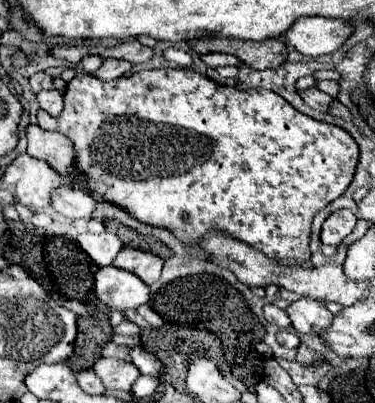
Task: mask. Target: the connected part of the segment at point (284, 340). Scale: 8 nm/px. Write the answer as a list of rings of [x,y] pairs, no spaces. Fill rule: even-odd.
[[[286,329],[278,331],[276,339],[278,339],[278,343],[280,343],[282,347],[288,347],[288,349],[296,349],[296,347],[300,345],[300,341],[298,341],[298,335],[294,335],[292,331],[286,331]]]

